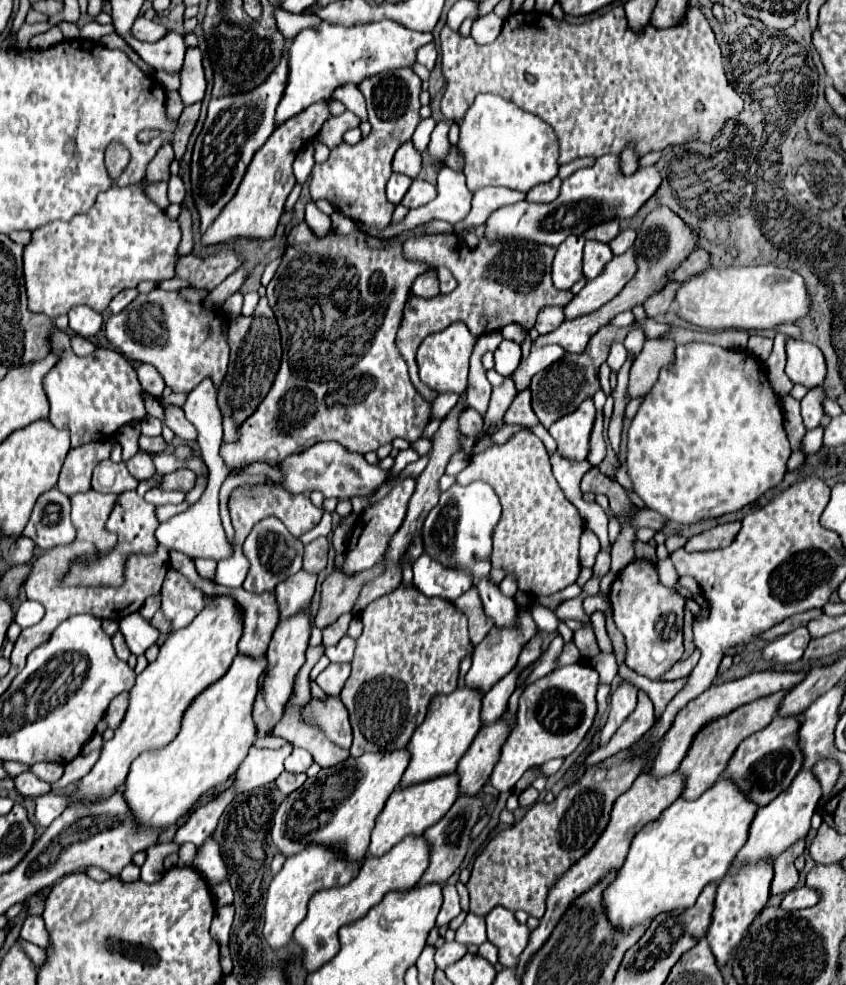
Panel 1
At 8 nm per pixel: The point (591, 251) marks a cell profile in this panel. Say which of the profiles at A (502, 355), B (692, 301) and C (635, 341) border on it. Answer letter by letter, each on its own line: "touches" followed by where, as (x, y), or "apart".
A: apart
B: apart
C: apart

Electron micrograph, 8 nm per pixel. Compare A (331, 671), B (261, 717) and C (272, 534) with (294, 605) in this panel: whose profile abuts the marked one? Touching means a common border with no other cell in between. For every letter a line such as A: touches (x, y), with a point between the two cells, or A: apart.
A: apart
B: touches (294, 614)
C: touches (285, 579)

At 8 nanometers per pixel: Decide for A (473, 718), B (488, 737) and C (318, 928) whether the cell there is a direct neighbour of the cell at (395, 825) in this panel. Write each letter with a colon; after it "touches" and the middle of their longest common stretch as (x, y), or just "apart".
A: touches (426, 781)
B: touches (457, 783)
C: touches (393, 846)

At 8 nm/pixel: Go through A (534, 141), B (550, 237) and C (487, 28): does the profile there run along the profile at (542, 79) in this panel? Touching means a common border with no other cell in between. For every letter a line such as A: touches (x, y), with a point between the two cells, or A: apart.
A: touches (523, 110)
B: touches (606, 154)
C: touches (490, 42)

